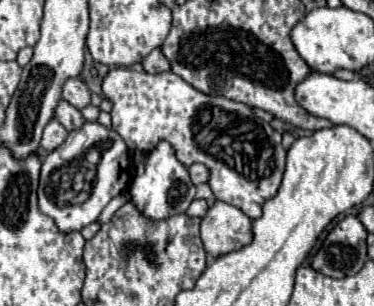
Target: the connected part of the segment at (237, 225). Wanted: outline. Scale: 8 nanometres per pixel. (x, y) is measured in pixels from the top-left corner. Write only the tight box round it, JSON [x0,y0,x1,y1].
[200,200,252,258]

